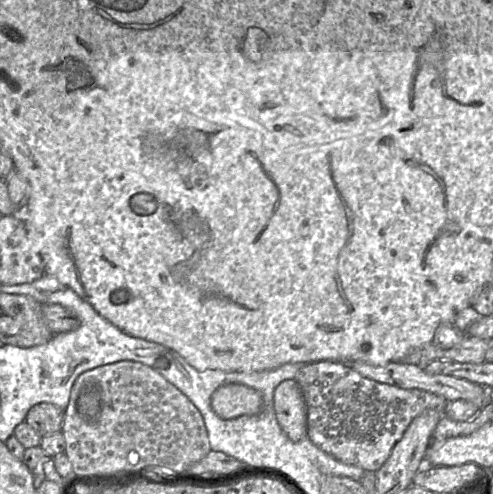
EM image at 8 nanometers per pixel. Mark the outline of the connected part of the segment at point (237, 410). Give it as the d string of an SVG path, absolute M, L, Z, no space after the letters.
M240 383L218 387L211 396L211 407L222 419L254 415L261 411L263 397L256 389Z

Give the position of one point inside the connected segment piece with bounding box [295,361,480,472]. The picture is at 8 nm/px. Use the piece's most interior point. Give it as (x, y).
(358, 421)

